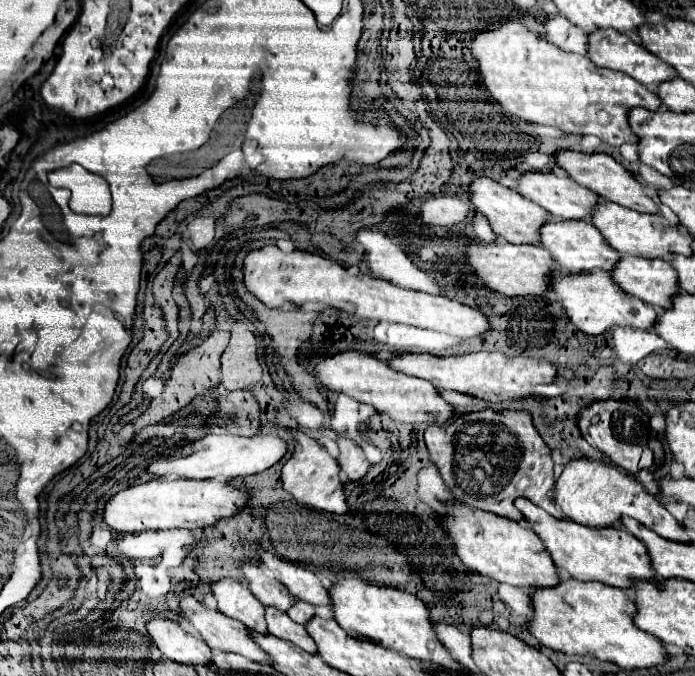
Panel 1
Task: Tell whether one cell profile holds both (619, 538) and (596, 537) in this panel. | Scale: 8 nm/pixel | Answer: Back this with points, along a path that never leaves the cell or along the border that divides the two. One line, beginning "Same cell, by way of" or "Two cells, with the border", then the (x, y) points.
Same cell, by way of (609, 546)

